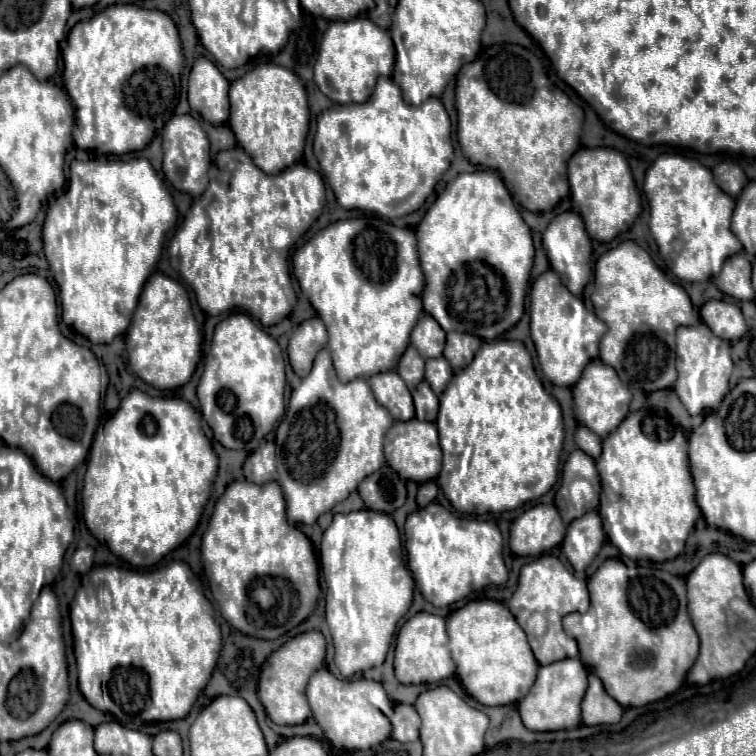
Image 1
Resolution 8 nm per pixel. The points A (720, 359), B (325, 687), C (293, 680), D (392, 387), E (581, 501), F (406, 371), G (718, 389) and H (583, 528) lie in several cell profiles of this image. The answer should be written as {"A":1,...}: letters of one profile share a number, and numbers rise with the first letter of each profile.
{"A":1,"B":2,"C":3,"D":4,"E":5,"F":6,"G":1,"H":7}

